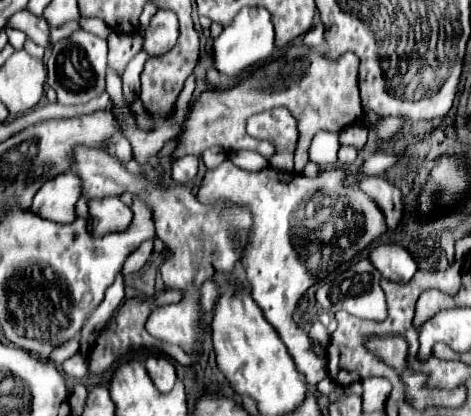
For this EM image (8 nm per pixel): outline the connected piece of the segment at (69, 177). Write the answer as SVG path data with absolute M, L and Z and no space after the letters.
M77 172L59 174L59 178L53 178L39 188L33 198L31 210L51 222L71 224L77 218L75 204L81 198L81 192L83 180Z

